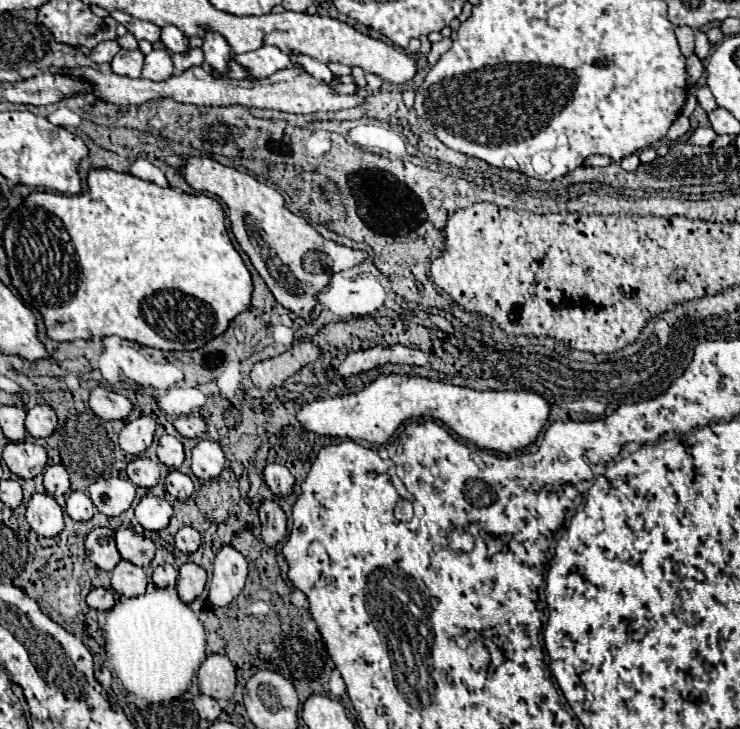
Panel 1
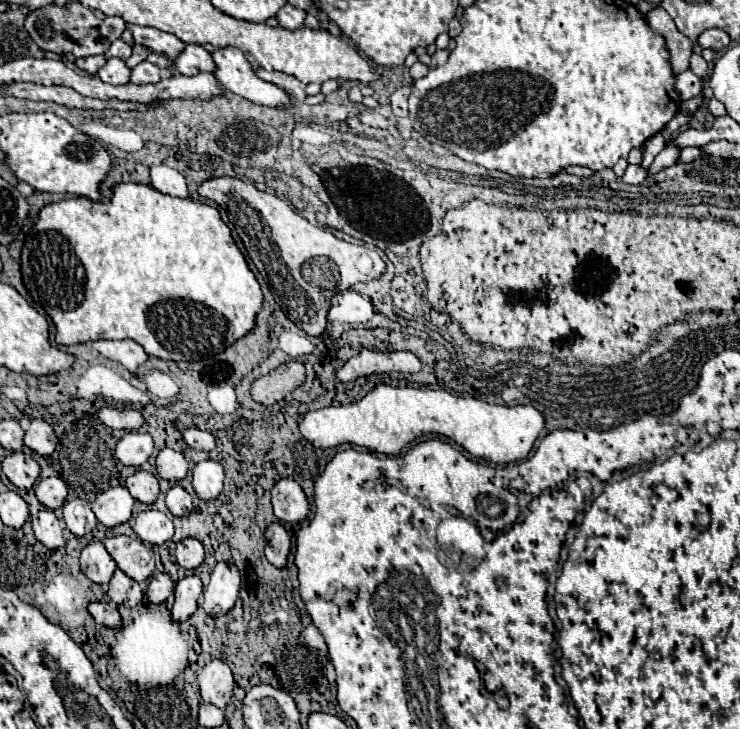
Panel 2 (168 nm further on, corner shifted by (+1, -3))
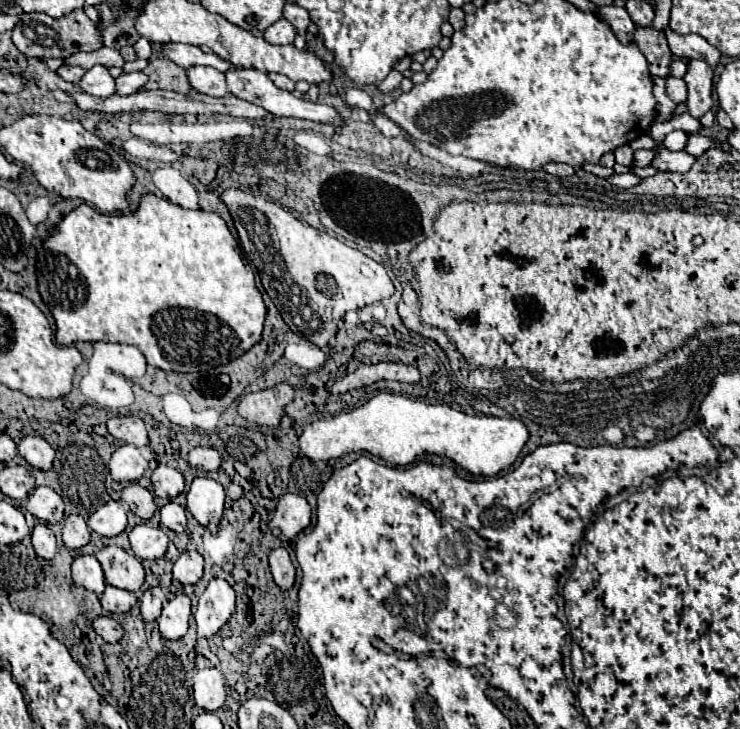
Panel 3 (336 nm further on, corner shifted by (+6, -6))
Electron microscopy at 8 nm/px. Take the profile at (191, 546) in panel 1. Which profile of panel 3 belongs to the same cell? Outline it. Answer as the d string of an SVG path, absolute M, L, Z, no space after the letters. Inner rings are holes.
M192 549L192 551L184 551L174 561L172 575L174 575L176 581L186 585L186 583L196 583L202 577L202 569L204 569L204 559L198 551Z

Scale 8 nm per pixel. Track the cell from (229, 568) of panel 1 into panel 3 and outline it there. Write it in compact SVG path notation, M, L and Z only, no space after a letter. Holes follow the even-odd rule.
M214 577L202 593L196 607L196 625L200 637L212 637L234 613L234 589L226 579Z

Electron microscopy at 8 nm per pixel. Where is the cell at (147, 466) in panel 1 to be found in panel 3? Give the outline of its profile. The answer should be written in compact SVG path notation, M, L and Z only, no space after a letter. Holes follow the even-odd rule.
M128 483L128 485L124 487L124 491L122 491L122 501L128 503L130 511L136 513L136 515L142 517L142 519L150 519L150 517L154 515L154 511L156 511L154 495L152 495L146 487L142 487L142 485L138 485L138 483Z

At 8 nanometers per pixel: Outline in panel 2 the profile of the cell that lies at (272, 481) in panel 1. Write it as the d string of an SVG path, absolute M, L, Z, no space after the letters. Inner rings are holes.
M289 478L279 480L273 486L271 502L273 502L273 512L275 512L277 520L289 522L289 524L305 520L311 510L309 500L307 500L305 492L301 490L301 486Z

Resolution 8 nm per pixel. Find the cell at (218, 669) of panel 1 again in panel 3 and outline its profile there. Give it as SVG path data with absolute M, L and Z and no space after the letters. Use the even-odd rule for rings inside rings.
M202 669L194 675L194 699L204 711L218 711L226 701L226 681L218 669Z

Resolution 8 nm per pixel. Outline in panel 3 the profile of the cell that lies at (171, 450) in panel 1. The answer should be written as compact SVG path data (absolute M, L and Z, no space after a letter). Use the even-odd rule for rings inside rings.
M158 465L152 473L152 487L154 487L154 495L162 499L172 499L184 491L184 477L174 467Z

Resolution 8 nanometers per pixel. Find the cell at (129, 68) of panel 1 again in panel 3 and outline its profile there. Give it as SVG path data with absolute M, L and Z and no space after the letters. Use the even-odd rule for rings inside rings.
M96 65L96 67L88 69L80 81L80 87L84 93L104 97L104 99L116 93L116 81L104 65Z

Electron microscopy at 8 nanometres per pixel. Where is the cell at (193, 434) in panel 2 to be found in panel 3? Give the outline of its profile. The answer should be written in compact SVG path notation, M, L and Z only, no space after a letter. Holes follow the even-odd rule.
M194 447L188 453L188 463L192 465L192 469L216 471L220 467L222 459L214 447Z

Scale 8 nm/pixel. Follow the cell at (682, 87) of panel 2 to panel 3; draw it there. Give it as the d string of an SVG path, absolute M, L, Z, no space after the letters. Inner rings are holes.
M668 77L666 79L666 95L674 101L674 103L682 103L688 97L688 87L684 79L678 77Z

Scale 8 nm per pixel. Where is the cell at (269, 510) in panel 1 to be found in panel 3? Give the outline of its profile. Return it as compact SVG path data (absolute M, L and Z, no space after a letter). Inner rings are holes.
M278 547L278 549L272 549L270 557L268 557L268 563L270 563L270 571L272 571L272 577L276 581L276 585L280 589L290 589L294 585L294 577L296 577L296 569L290 561L290 555L284 547Z

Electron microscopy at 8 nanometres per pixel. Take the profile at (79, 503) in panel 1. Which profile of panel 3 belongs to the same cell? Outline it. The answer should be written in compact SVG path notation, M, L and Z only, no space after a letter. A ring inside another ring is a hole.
M72 513L66 517L62 525L62 541L70 549L78 549L90 541L90 529L80 515Z

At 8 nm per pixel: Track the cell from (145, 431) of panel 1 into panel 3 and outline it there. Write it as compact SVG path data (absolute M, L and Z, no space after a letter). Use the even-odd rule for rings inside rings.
M120 445L110 459L110 475L114 481L130 483L144 475L148 469L148 461L144 459L142 451L134 445Z

